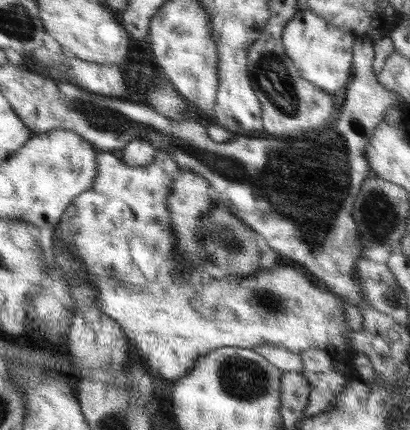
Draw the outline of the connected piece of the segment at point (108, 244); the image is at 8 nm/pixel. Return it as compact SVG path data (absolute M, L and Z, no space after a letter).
M97 150L97 164L98 164L98 177L92 184L90 190L78 194L77 198L73 201L73 204L60 216L58 224L56 224L55 230L51 233L50 242L56 239L58 241L64 241L68 251L76 253L78 257L78 263L84 265L85 270L89 273L92 285L96 287L96 304L106 315L110 316L110 319L114 319L126 336L133 354L137 354L140 358L144 359L148 363L148 367L152 370L156 370L158 374L161 374L168 380L178 380L182 376L186 376L194 364L198 362L198 358L206 356L208 352L216 350L216 348L222 348L226 346L242 347L242 348L256 348L256 346L262 346L262 344L270 344L270 346L282 346L282 348L288 348L294 352L299 353L300 350L310 350L310 348L318 348L322 352L331 358L338 358L342 356L344 363L352 363L356 358L357 350L352 348L350 340L346 337L346 330L350 330L350 326L344 319L344 299L338 297L335 293L330 291L327 287L322 287L319 281L304 269L298 266L284 266L280 264L280 261L274 265L272 270L260 270L256 276L250 276L250 278L242 278L238 280L237 276L216 277L212 271L204 269L193 269L192 271L180 271L176 266L176 251L178 251L178 240L174 244L174 234L170 234L170 215L167 212L165 201L166 195L170 192L170 185L174 174L177 170L180 170L178 164L174 158L167 154L164 150L157 150L157 156L154 158L152 164L146 167L132 167L124 164L122 160L116 158L110 151Z

